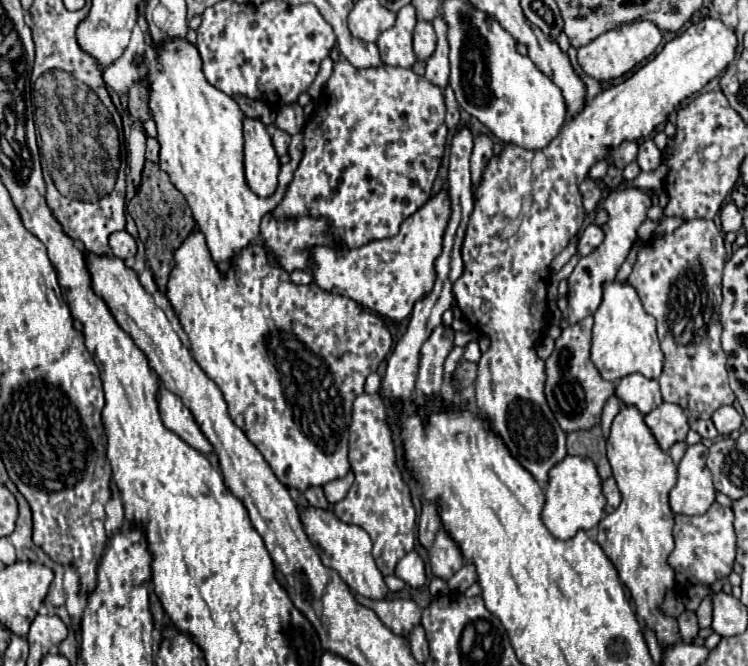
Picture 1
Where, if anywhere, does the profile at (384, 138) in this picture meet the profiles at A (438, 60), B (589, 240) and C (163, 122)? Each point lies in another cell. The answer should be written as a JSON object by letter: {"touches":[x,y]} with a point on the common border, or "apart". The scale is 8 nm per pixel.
{"A":{"touches":[432,82]},"B":"apart","C":{"touches":[293,171]}}

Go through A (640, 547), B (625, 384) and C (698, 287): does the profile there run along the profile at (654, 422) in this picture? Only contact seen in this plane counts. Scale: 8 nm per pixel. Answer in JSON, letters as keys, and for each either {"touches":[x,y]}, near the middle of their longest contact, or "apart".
{"A":{"touches":[653,435]},"B":{"touches":[654,408]},"C":{"touches":[681,408]}}

